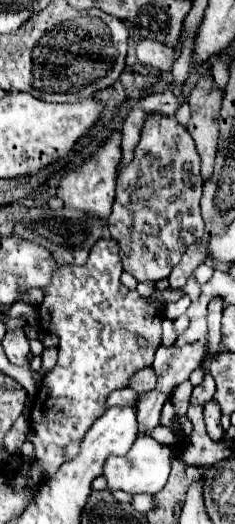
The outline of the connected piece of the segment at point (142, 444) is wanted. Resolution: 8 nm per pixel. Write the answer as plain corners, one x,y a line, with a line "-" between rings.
139,436
125,456
111,456
103,464
103,476
109,490
125,490
129,494
157,494
167,484
171,470
171,450
153,440
151,436

